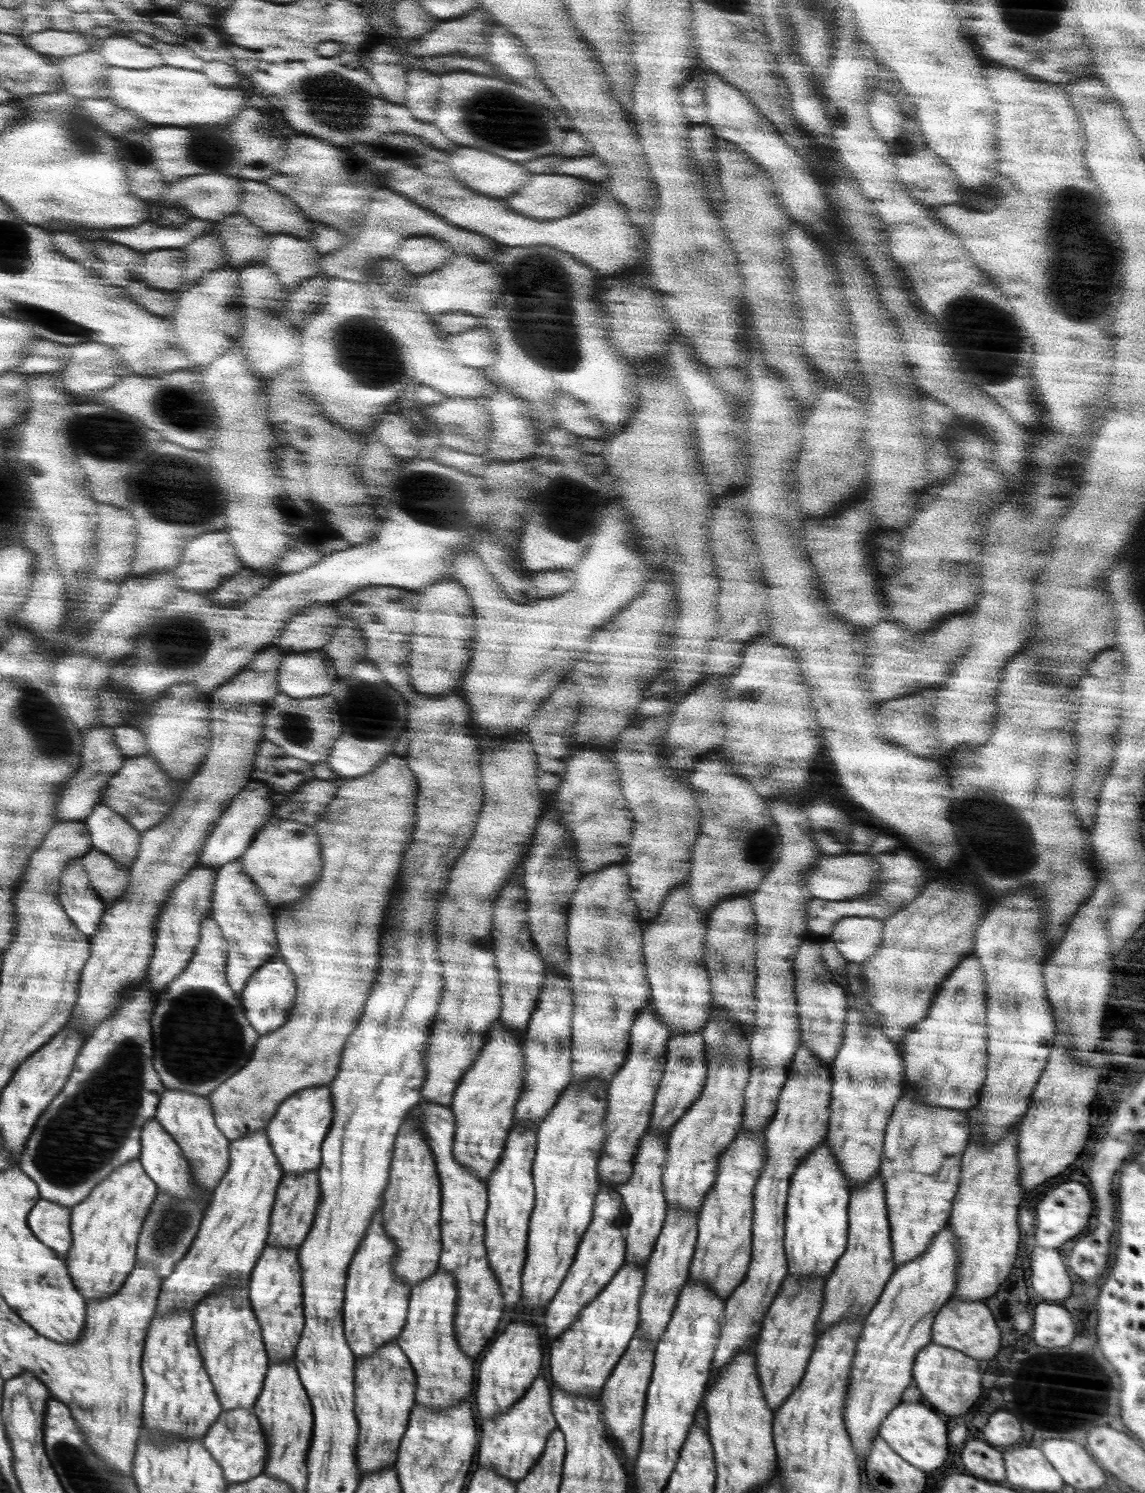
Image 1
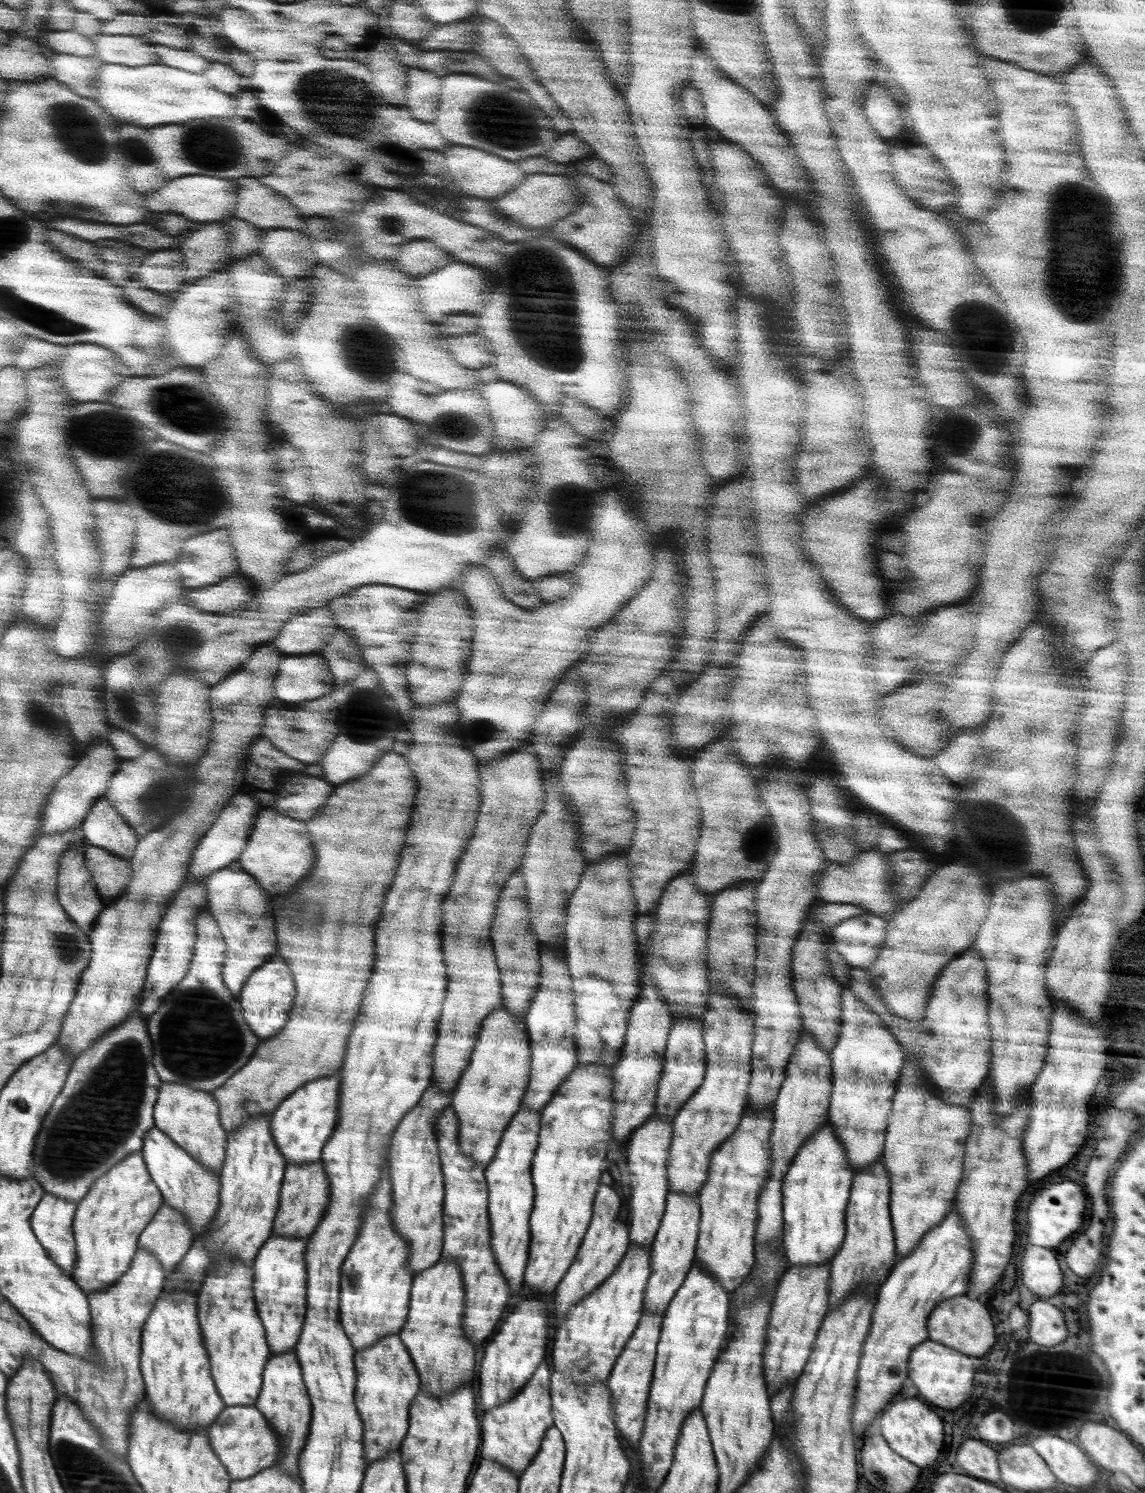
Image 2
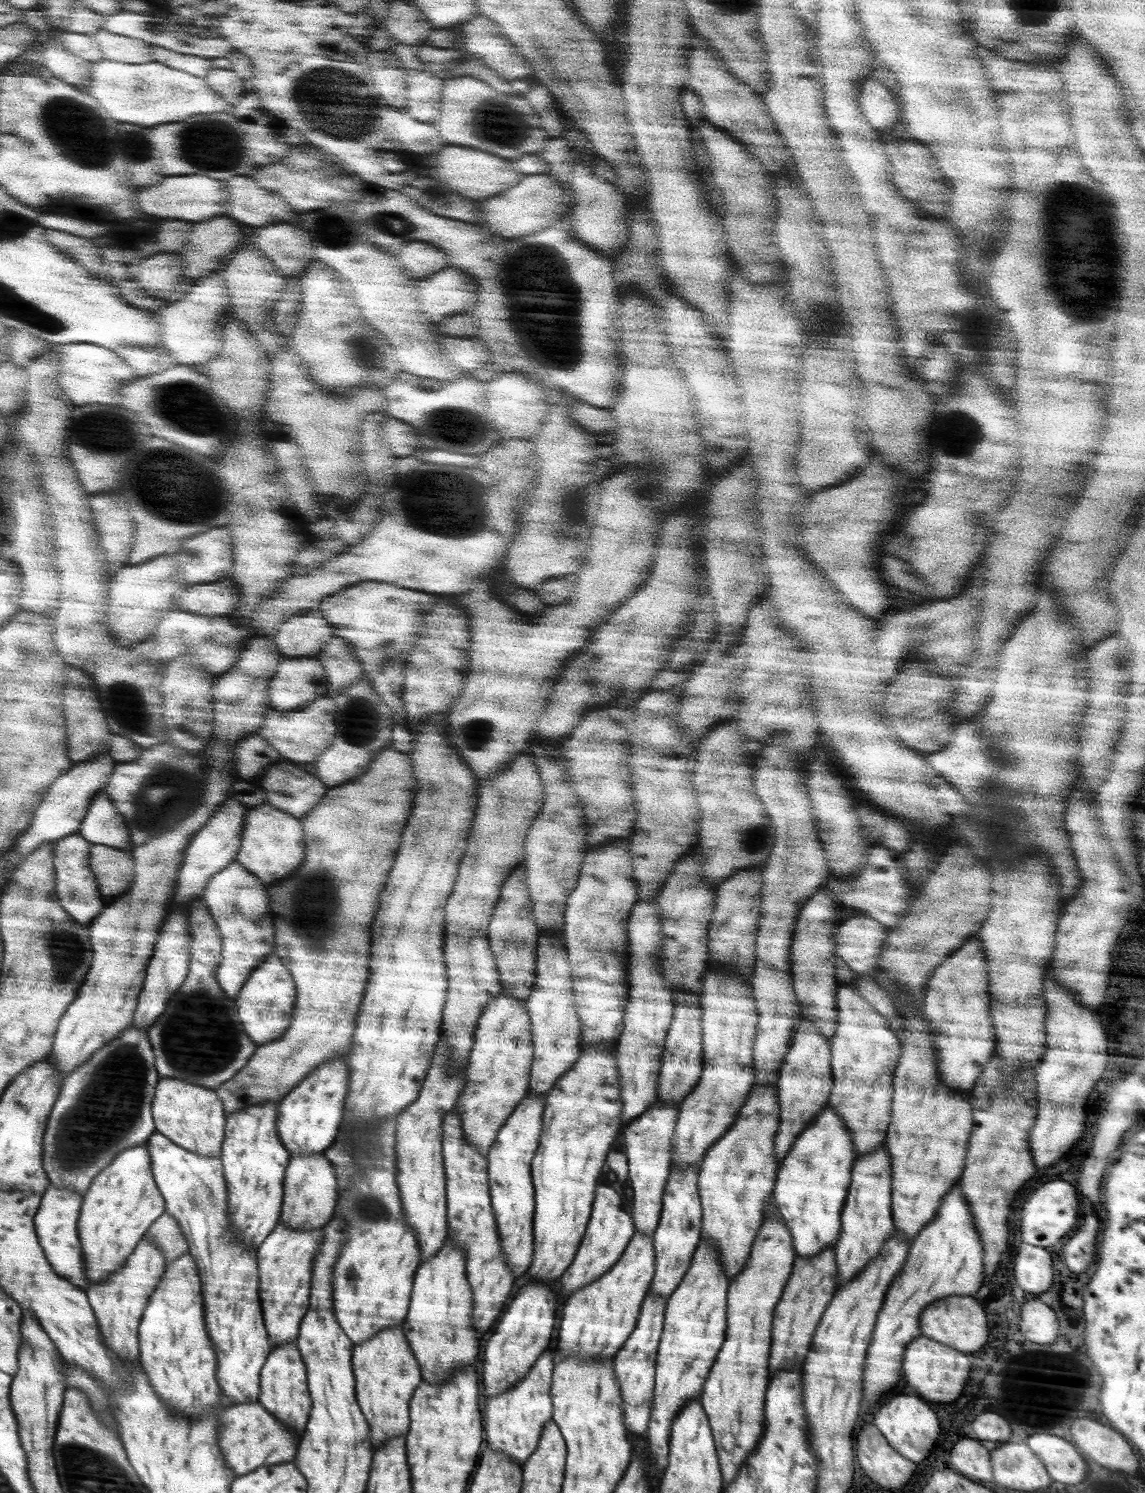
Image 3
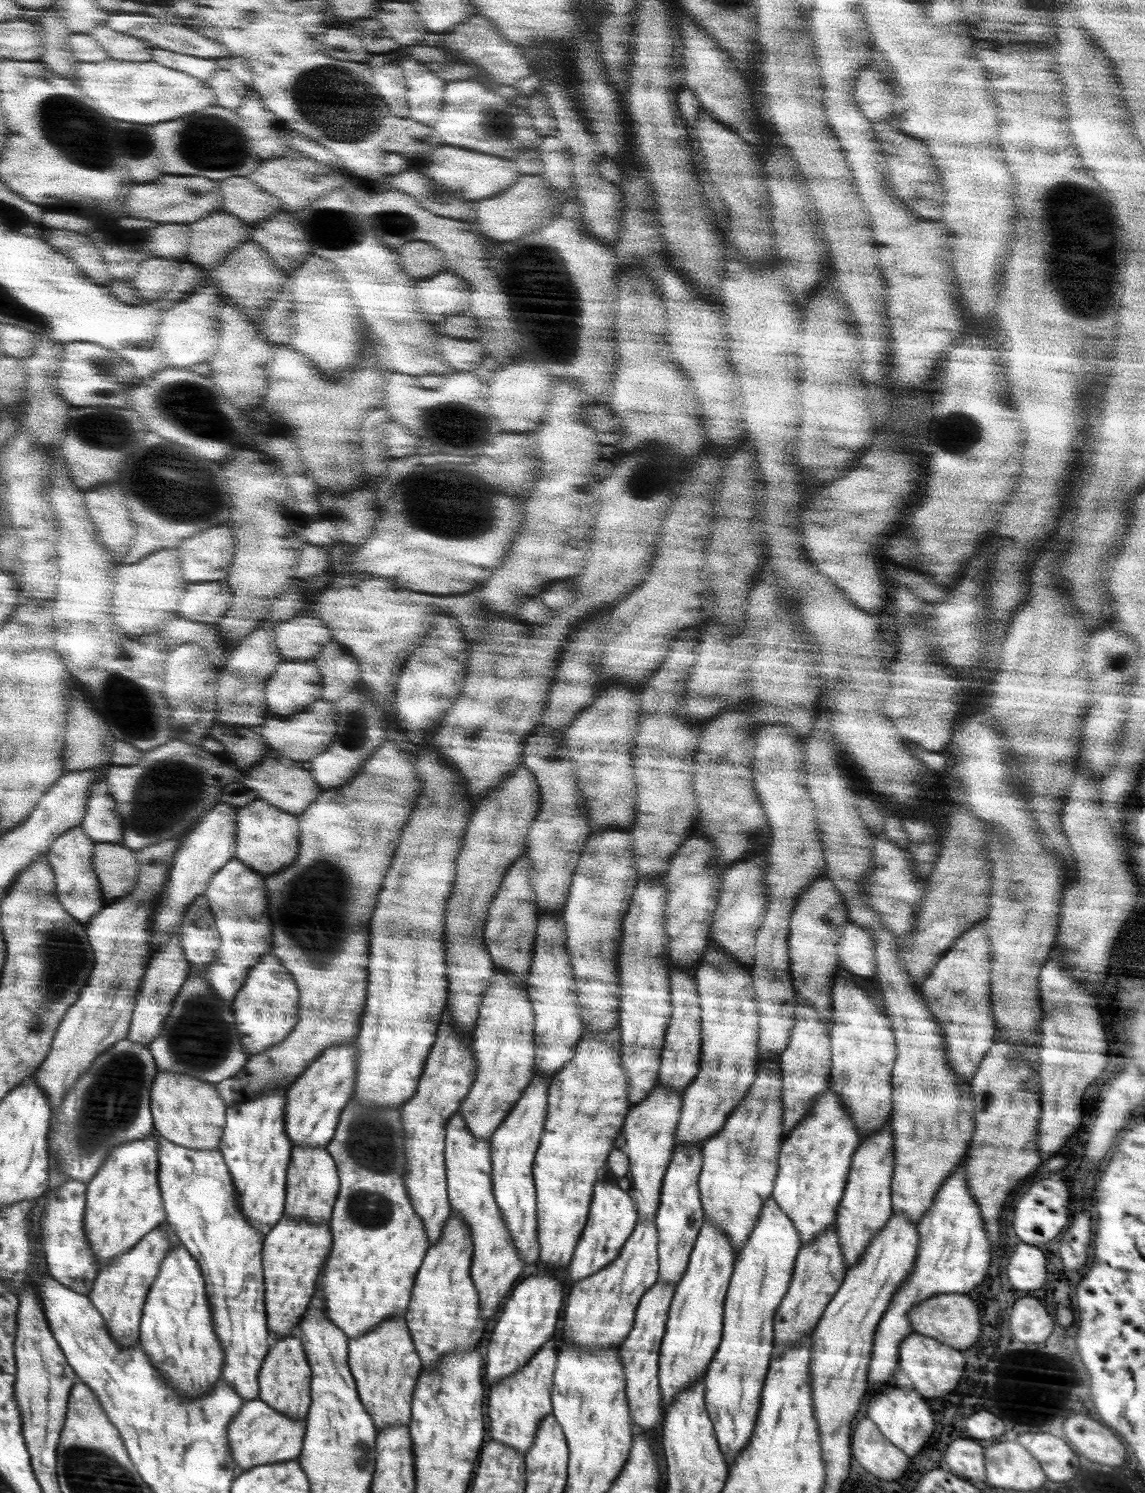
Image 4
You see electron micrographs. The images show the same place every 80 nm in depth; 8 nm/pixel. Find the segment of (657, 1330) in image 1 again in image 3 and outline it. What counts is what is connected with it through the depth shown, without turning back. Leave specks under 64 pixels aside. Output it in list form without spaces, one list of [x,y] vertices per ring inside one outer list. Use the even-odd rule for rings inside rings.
[[[688,1165],[688,1167],[674,1167],[674,1174],[670,1176],[668,1187],[664,1195],[664,1210],[661,1211],[661,1221],[657,1231],[653,1233],[654,1245],[656,1248],[656,1274],[649,1288],[649,1293],[660,1295],[660,1297],[670,1297],[677,1287],[680,1286],[686,1271],[692,1266],[693,1256],[697,1247],[700,1246],[701,1234],[703,1231],[704,1209],[701,1207],[700,1186],[697,1180],[700,1178],[701,1167]]]

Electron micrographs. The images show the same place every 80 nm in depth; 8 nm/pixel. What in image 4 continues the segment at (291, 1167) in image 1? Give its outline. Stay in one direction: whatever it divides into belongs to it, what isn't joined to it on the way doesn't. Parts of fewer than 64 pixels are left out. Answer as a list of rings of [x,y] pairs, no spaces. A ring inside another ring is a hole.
[[[337,1044],[327,1048],[286,1093],[284,1128],[294,1146],[326,1148],[334,1139],[341,1112],[356,1090],[357,1045]]]

